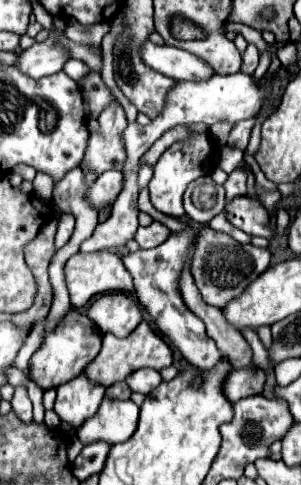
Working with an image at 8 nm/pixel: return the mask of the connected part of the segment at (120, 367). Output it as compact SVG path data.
M142 322L136 332L132 332L126 338L116 338L112 334L104 334L102 338L102 350L100 354L88 364L88 368L84 370L88 380L108 388L116 382L122 382L126 376L130 376L130 372L138 370L138 368L154 368L154 370L162 370L166 366L172 364L172 350L168 348L168 344L148 326L148 322Z

